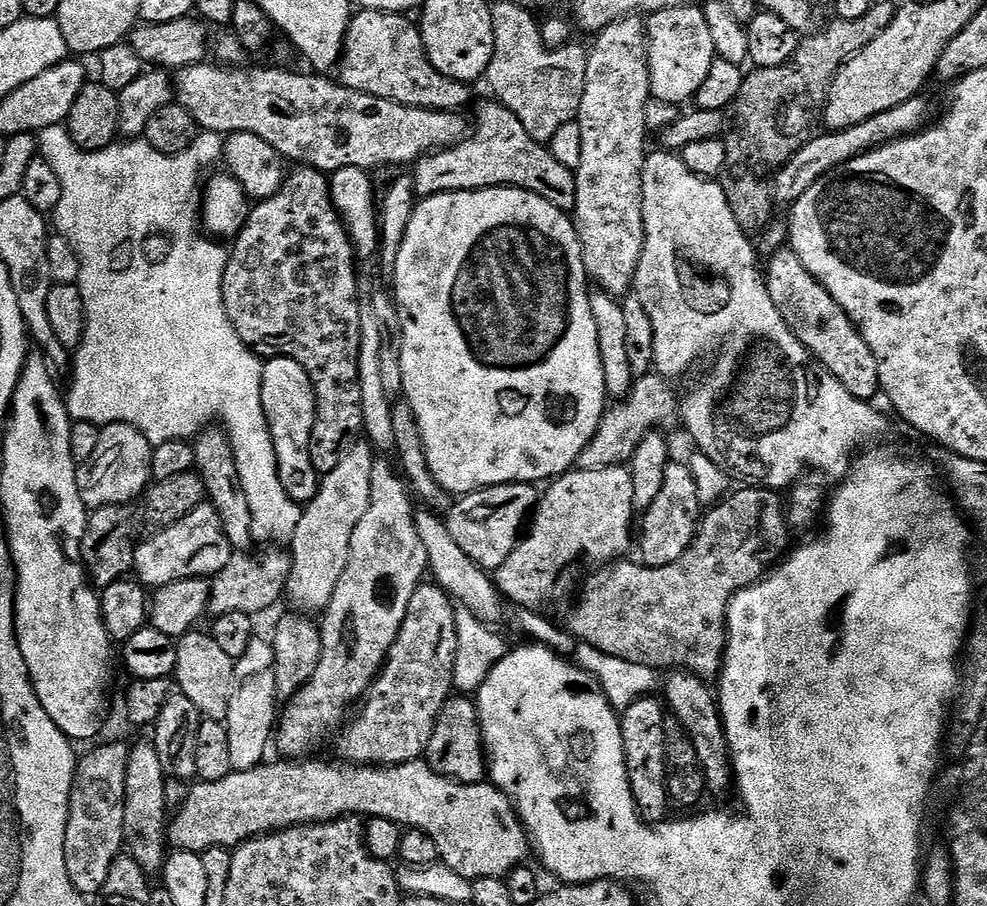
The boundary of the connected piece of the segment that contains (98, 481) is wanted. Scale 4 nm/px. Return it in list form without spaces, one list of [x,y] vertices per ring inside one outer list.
[[[106,424],[101,427],[98,446],[94,454],[86,458],[76,469],[76,481],[78,482],[78,494],[82,494],[82,502],[85,508],[101,508],[102,506],[114,506],[115,504],[131,505],[132,500],[139,501],[143,497],[144,489],[152,480],[152,450],[154,445],[147,440],[141,432],[129,424]]]

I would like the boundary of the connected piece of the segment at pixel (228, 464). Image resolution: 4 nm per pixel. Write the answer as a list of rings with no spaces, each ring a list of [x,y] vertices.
[[[220,426],[203,428],[191,441],[191,446],[194,450],[194,462],[196,463],[194,471],[202,478],[207,503],[212,504],[218,518],[222,518],[222,530],[226,530],[226,538],[232,544],[233,549],[251,549],[254,533],[250,502],[246,502],[246,490],[242,490],[242,482],[228,433]]]

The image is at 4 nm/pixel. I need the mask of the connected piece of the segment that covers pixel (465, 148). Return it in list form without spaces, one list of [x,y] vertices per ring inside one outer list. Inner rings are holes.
[[[491,103],[477,110],[474,127],[460,143],[445,148],[443,152],[429,152],[416,161],[414,183],[417,197],[427,198],[443,192],[476,192],[479,188],[521,188],[530,194],[538,194],[538,198],[546,198],[546,202],[550,202],[550,206],[558,206],[558,210],[572,213],[576,205],[575,171],[558,162],[548,146],[530,138],[530,134],[526,134],[526,126],[518,122],[518,118],[505,104]]]

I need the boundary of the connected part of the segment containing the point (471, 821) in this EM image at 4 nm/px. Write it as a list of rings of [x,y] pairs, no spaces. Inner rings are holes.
[[[424,758],[387,766],[358,765],[351,762],[327,764],[324,760],[316,759],[284,762],[288,764],[265,762],[256,768],[234,770],[218,782],[193,783],[189,787],[186,802],[179,805],[171,817],[168,825],[169,845],[178,852],[201,854],[207,848],[232,850],[257,836],[282,828],[363,814],[368,818],[390,818],[405,829],[426,830],[426,834],[430,834],[430,838],[434,838],[434,843],[438,845],[439,863],[470,881],[491,876],[507,877],[513,868],[527,861],[524,859],[528,852],[530,856],[530,837],[516,812],[516,805],[501,788],[491,782],[460,784],[457,780],[438,774]]]

